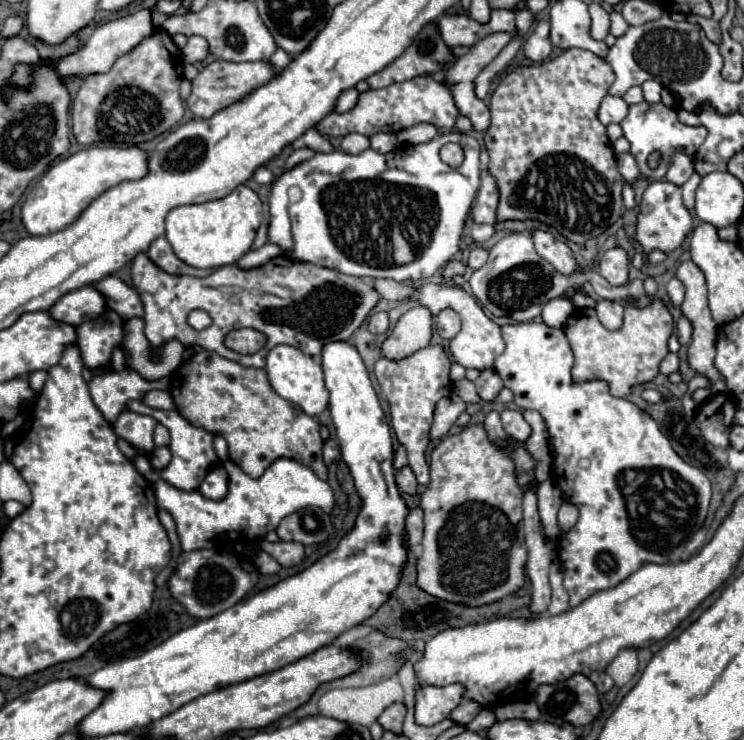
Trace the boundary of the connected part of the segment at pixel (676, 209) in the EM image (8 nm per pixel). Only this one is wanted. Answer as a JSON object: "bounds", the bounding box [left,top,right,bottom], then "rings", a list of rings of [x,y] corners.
{"bounds":[635,182,693,254],"rings":[[[651,182],[647,190],[643,192],[643,198],[639,202],[639,216],[637,216],[637,230],[635,230],[635,240],[641,244],[643,254],[649,254],[653,250],[661,250],[665,254],[671,254],[675,248],[679,248],[685,240],[685,236],[693,228],[693,220],[689,210],[683,206],[681,200],[681,188],[667,182]]]}

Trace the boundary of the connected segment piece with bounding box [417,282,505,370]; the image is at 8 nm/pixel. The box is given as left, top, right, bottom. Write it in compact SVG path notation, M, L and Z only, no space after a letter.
M423 284L417 292L417 300L427 306L433 314L439 314L443 308L453 308L461 320L463 320L463 326L465 326L465 346L449 346L449 354L453 356L453 360L457 364L461 364L463 368L477 368L477 370L489 370L493 368L493 362L499 354L503 354L505 350L505 342L501 338L501 328L489 320L485 316L485 312L479 308L477 300L467 294L463 288L457 288L457 286L443 286L443 284Z

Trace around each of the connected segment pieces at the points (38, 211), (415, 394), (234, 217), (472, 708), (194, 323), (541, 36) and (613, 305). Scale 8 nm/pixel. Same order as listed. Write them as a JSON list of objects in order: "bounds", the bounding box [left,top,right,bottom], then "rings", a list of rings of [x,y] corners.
[{"bounds":[21,145,147,236],"rings":[[[92,145],[69,158],[54,162],[41,180],[31,188],[21,210],[21,222],[31,236],[51,234],[75,222],[75,218],[99,196],[103,190],[125,180],[139,180],[147,174],[147,152],[138,146]]]},{"bounds":[375,346,451,484],"rings":[[[427,346],[399,362],[381,358],[375,364],[377,382],[391,408],[391,428],[395,430],[399,444],[405,446],[409,456],[409,466],[419,484],[429,484],[429,466],[425,460],[425,448],[429,444],[429,430],[433,422],[435,402],[451,392],[449,368],[451,360],[447,358],[443,346]]]},{"bounds":[165,186,261,270],"rings":[[[239,186],[225,198],[213,202],[173,208],[165,218],[165,236],[171,242],[175,254],[179,254],[179,258],[183,258],[187,266],[203,270],[229,266],[251,250],[257,228],[261,224],[261,208],[261,200],[251,188]]]},{"bounds":[451,700,481,724],"rings":[[[463,700],[453,712],[451,712],[451,720],[455,724],[469,724],[477,714],[481,712],[481,706],[477,702],[471,702],[471,700]]]},{"bounds":[188,310,212,330],"rings":[[[194,310],[188,316],[189,324],[196,330],[203,330],[212,324],[210,316],[203,310]]]},{"bounds":[523,20,553,62],"rings":[[[539,20],[527,42],[523,44],[523,54],[533,62],[543,62],[549,58],[553,44],[549,40],[549,22]]]},{"bounds":[597,300,623,330],"rings":[[[599,300],[597,306],[597,316],[601,320],[601,324],[607,330],[619,330],[623,324],[623,306],[619,302],[611,302],[611,300]]]}]

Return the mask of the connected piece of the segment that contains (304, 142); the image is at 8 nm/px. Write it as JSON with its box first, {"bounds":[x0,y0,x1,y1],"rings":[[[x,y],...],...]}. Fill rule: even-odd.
{"bounds":[291,128,335,152],"rings":[[[315,128],[307,130],[307,132],[305,132],[303,136],[299,136],[291,146],[293,146],[293,148],[311,148],[313,152],[333,152],[333,150],[335,150],[335,146],[333,146],[323,134],[319,134]]]}

